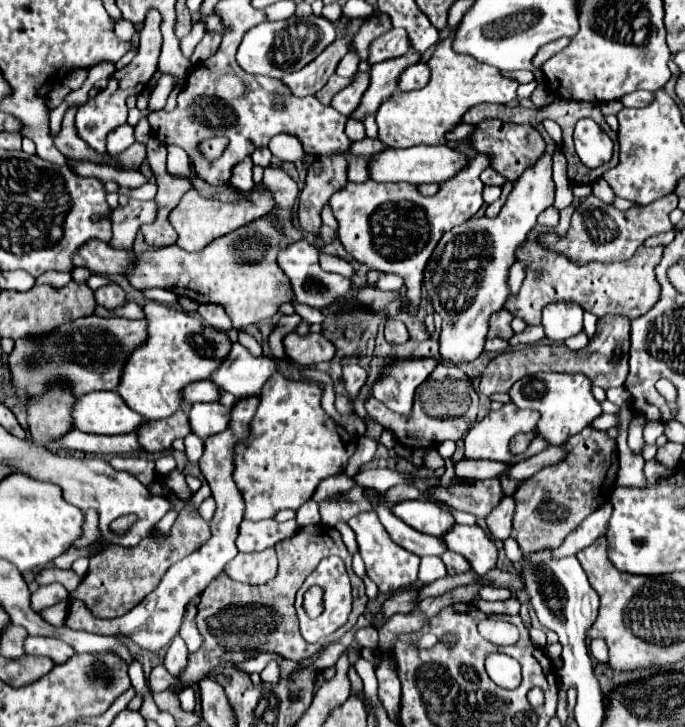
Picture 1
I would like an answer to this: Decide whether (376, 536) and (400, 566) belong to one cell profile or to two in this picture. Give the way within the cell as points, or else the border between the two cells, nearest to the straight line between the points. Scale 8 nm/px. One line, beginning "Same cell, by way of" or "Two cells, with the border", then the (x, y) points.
Same cell, by way of (387, 555)

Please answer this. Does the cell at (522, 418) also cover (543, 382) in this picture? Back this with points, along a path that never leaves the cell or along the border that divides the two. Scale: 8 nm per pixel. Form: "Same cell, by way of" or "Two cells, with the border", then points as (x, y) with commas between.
Two cells, with the border (512, 402), (514, 402), (519, 408), (526, 408), (539, 411), (539, 421), (537, 424), (536, 433), (539, 436), (546, 438), (551, 443), (551, 446)

